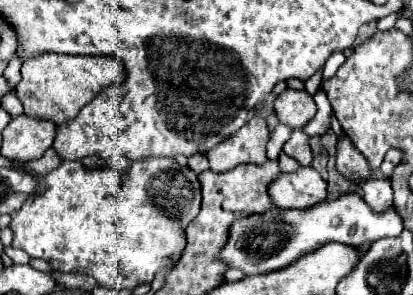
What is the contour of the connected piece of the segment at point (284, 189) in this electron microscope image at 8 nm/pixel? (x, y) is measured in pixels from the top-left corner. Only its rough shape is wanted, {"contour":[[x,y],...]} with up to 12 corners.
{"contour":[[314,167],[282,173],[268,187],[274,205],[306,209],[326,181]]}

